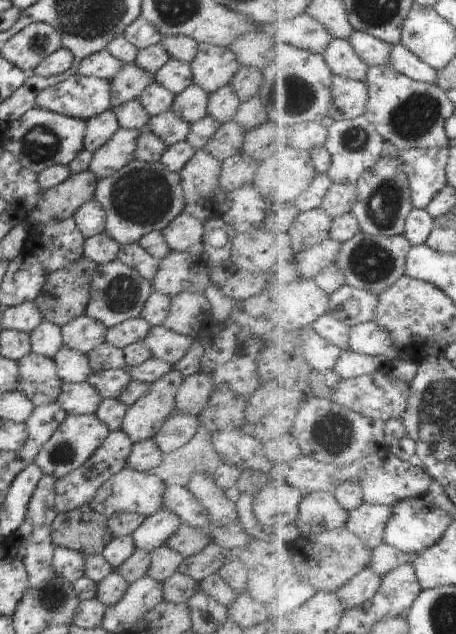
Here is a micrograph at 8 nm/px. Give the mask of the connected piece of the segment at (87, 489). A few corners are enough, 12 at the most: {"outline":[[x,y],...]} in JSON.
{"outline":[[110,431],[77,470],[56,480],[54,509],[90,505],[128,466],[132,440]]}

